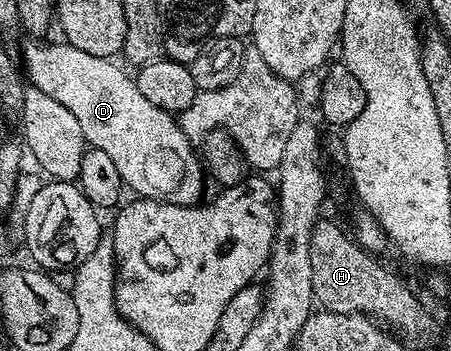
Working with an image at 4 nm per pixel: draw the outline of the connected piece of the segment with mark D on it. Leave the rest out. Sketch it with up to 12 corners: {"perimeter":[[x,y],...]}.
{"perimeter":[[31,39],[21,69],[81,123],[124,186],[204,200],[172,114],[114,60]]}

